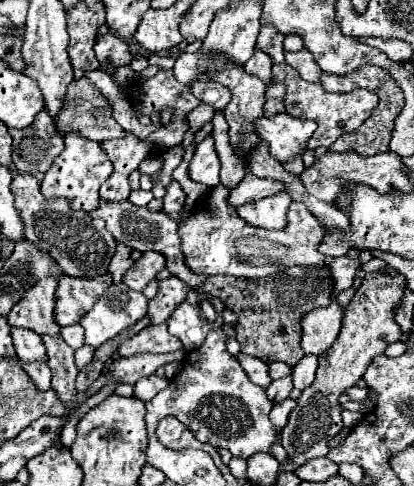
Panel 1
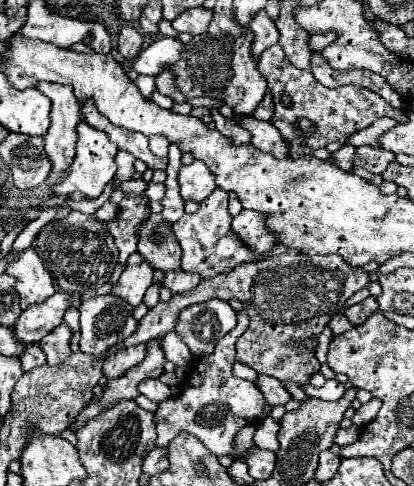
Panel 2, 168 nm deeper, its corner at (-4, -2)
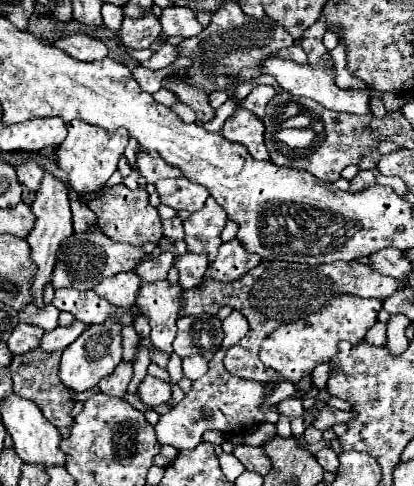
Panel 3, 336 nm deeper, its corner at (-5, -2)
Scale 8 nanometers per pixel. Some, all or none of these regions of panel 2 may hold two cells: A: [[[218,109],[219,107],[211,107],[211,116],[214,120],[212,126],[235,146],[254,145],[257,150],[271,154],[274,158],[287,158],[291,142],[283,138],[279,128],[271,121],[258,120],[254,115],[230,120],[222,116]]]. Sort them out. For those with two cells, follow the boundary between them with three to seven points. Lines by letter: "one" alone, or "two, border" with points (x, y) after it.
A: two, border (236, 120), (249, 132), (251, 144)

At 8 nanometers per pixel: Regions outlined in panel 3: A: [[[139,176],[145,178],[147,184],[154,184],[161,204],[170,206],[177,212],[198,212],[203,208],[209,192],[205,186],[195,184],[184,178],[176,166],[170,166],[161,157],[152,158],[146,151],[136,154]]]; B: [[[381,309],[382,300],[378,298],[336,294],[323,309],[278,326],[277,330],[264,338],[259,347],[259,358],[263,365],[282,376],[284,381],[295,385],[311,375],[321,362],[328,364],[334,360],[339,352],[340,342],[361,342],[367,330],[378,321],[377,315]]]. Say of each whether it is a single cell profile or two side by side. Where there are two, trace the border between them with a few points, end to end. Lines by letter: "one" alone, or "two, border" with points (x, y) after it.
A: two, border (183, 177), (161, 178), (154, 184)
B: one

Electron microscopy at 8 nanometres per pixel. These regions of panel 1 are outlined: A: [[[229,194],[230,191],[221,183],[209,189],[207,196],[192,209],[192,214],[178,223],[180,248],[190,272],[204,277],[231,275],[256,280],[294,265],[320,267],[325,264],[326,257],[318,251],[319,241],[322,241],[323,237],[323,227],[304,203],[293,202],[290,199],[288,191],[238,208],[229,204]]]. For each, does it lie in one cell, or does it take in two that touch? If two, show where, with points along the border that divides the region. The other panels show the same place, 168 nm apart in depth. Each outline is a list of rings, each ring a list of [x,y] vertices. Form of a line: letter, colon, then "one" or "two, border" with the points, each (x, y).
A: two, border (292, 201), (288, 207), (286, 222), (280, 229), (250, 226), (237, 215), (235, 208)

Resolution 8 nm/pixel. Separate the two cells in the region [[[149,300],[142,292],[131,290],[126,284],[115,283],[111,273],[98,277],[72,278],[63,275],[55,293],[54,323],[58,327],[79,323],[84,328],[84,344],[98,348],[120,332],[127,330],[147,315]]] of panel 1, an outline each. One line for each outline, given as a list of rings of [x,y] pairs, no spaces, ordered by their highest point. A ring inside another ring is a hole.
[[[111,273],[98,277],[72,278],[63,275],[55,293],[54,323],[58,327],[79,323],[83,313],[91,309],[98,297],[113,283]]]
[[[113,282],[110,287],[98,297],[91,309],[87,309],[80,318],[79,324],[84,328],[84,344],[98,348],[108,340],[114,339],[120,332],[127,330],[147,315],[149,300],[142,292],[131,290],[126,284]]]

